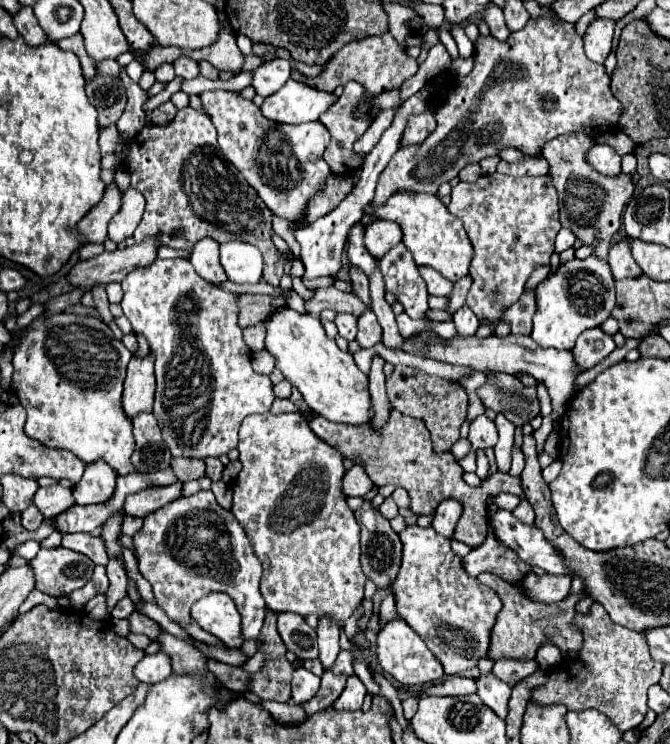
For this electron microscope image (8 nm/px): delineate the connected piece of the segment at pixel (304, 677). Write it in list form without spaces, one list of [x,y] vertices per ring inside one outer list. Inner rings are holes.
[[[298,666],[294,670],[294,678],[292,678],[292,702],[300,704],[300,702],[314,698],[314,694],[318,692],[318,686],[320,686],[320,678],[316,674],[308,672],[306,668]]]

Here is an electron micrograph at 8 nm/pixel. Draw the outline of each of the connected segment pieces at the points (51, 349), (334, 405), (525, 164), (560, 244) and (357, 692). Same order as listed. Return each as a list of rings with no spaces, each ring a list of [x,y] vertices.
[[[62,312],[48,318],[36,318],[16,348],[18,350],[14,350],[12,356],[12,392],[28,412],[24,426],[26,434],[46,446],[66,448],[84,462],[104,458],[106,464],[116,470],[116,474],[136,472],[134,464],[130,462],[134,452],[132,422],[126,418],[120,400],[122,382],[126,378],[126,366],[132,352],[114,338],[112,330],[100,318]]]
[[[280,306],[264,320],[264,326],[266,350],[276,358],[276,368],[302,392],[306,404],[318,416],[348,424],[364,424],[372,420],[368,376],[358,370],[350,352],[342,352],[336,342],[326,336],[320,318]]]
[[[524,158],[524,160],[514,162],[514,164],[500,160],[498,172],[510,174],[510,176],[538,176],[538,174],[546,174],[548,166],[546,166],[544,158]]]
[[[562,228],[562,230],[558,232],[558,236],[556,236],[556,252],[562,252],[562,250],[574,246],[574,242],[576,242],[576,238],[574,238],[572,230]]]
[[[350,676],[346,682],[344,692],[340,694],[340,698],[334,700],[334,710],[344,710],[344,712],[354,712],[362,708],[366,696],[366,686],[360,682],[358,676]]]

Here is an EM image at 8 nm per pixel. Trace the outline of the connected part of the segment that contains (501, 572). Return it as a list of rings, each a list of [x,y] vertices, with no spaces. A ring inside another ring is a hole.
[[[490,526],[490,534],[486,542],[462,558],[462,566],[470,576],[478,576],[480,572],[492,572],[508,580],[510,584],[518,584],[520,578],[532,570],[512,550],[496,542],[492,534],[492,526]]]

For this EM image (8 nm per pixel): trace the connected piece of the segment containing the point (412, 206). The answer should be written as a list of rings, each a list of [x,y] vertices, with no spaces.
[[[398,192],[392,194],[386,204],[374,206],[372,202],[364,206],[364,214],[370,214],[376,220],[392,220],[402,228],[402,242],[410,250],[412,258],[420,266],[432,266],[448,280],[458,280],[468,274],[472,260],[472,244],[462,222],[448,212],[442,200],[436,194],[410,194]]]

